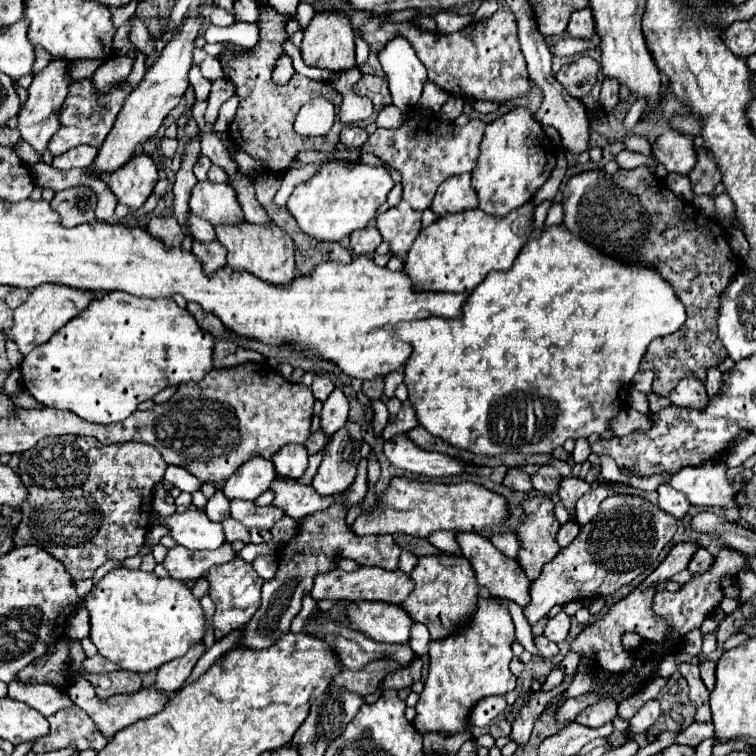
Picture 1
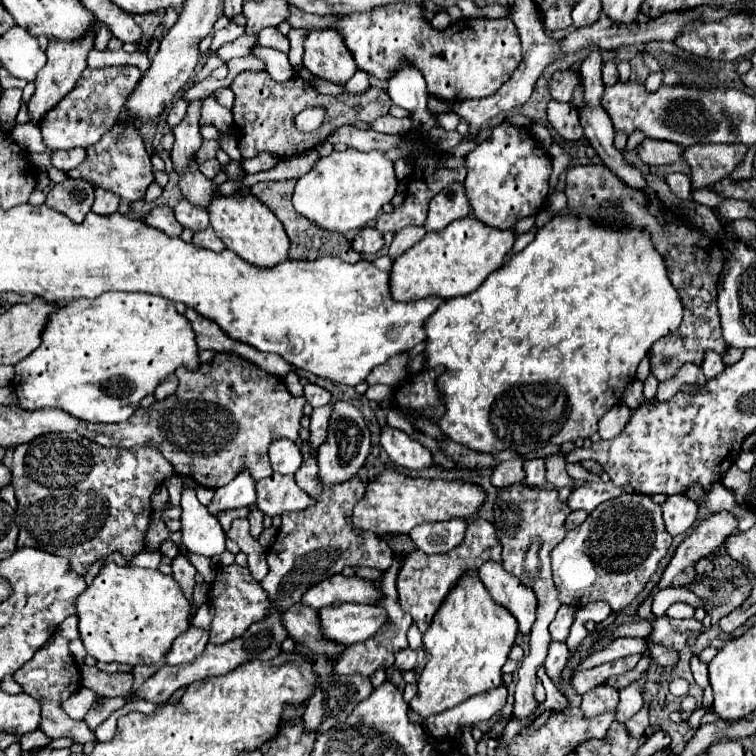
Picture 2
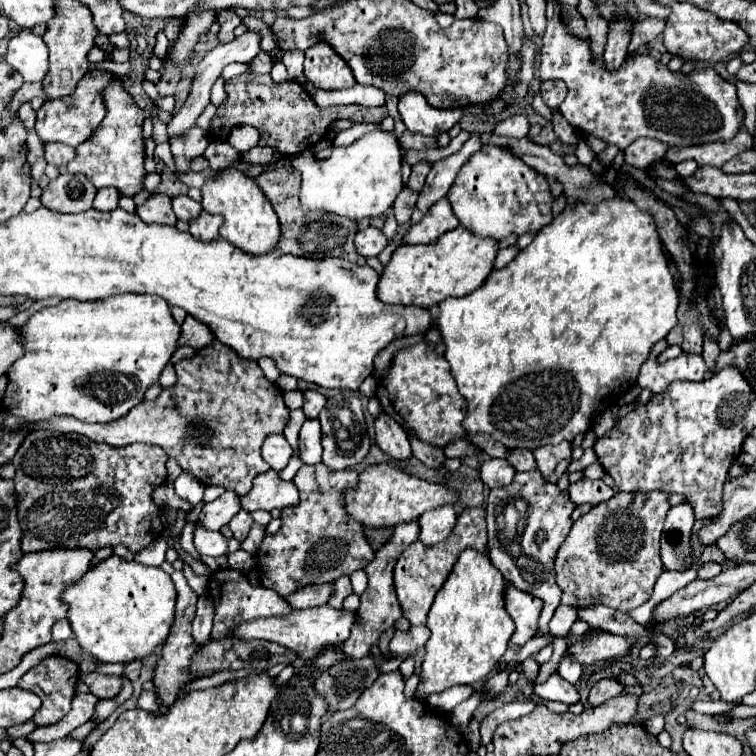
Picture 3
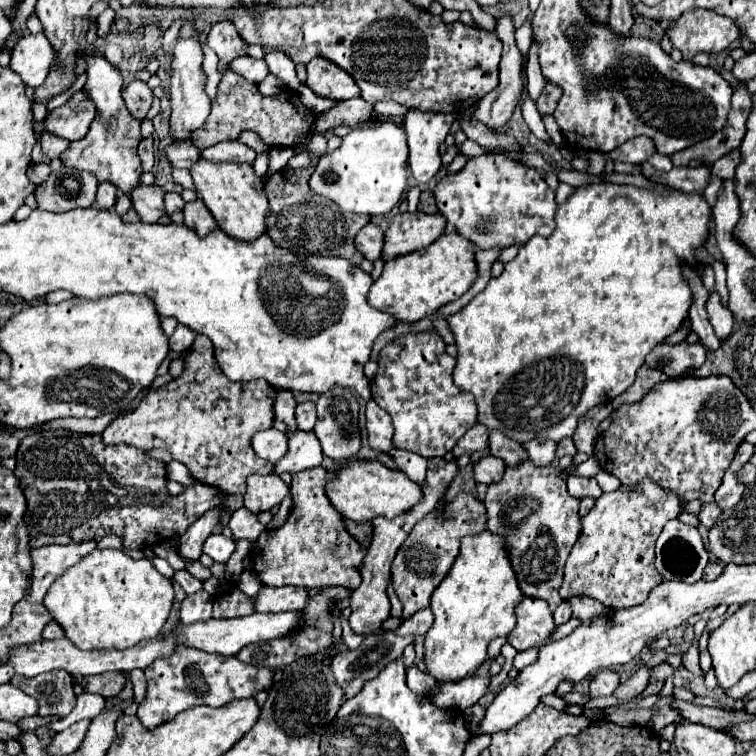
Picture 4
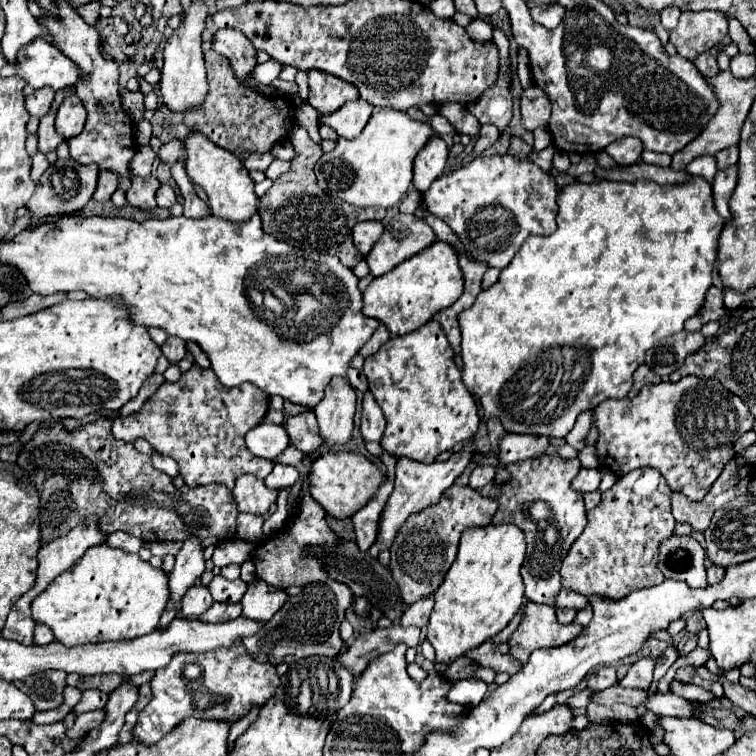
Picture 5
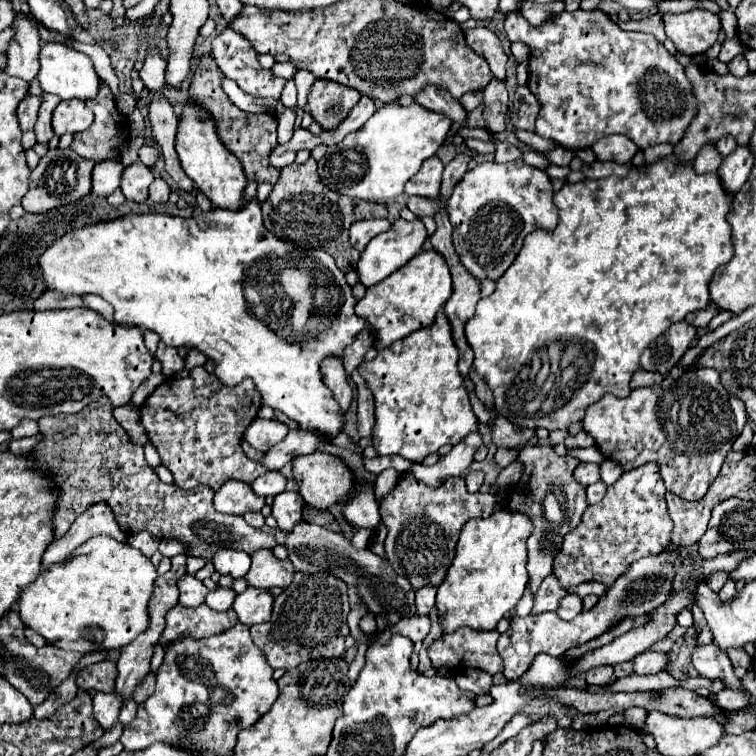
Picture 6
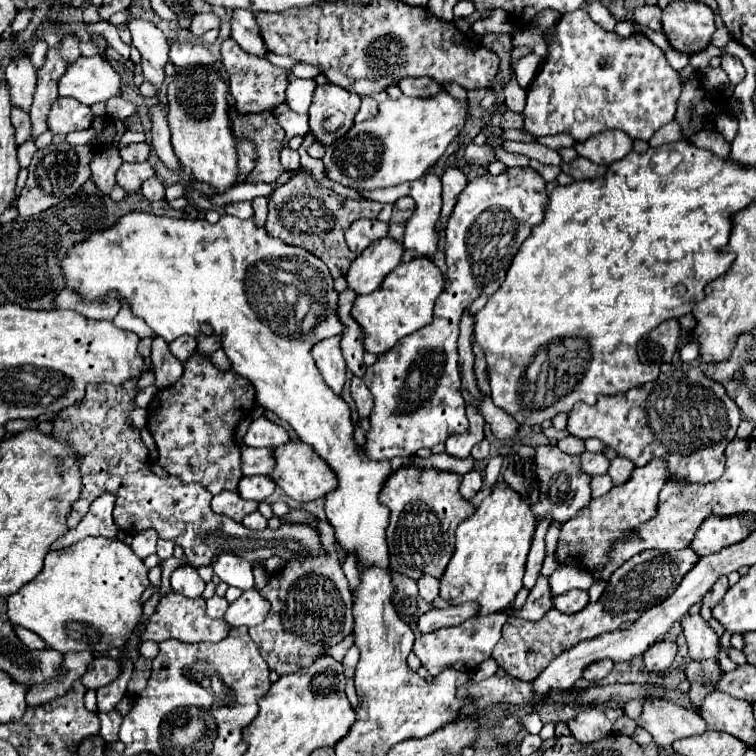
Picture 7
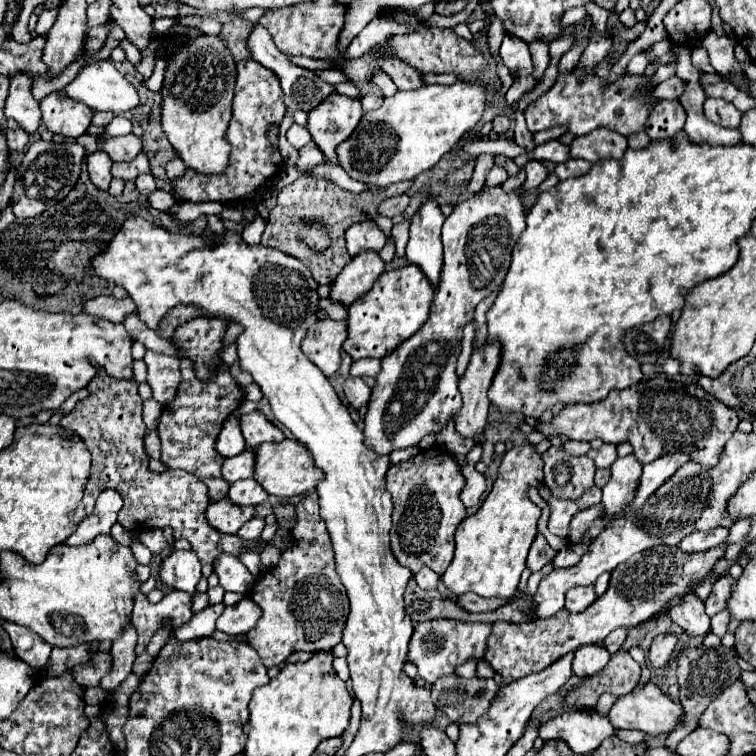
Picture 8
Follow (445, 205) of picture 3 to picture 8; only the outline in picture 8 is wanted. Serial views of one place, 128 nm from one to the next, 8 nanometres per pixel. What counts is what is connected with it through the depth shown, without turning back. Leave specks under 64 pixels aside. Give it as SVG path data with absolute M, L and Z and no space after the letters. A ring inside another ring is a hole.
M366 250L364 254L358 254L344 266L344 270L332 282L330 298L350 306L356 298L364 296L374 286L374 282L384 270L386 262L380 258L378 252Z

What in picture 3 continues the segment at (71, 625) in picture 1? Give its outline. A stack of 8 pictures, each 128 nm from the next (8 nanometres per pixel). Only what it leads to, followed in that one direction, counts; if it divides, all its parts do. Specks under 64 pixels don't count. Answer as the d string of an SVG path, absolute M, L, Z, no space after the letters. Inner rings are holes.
M60 620L52 628L52 640L68 640L68 638L72 638L72 634L74 632L72 632L72 626L68 620Z

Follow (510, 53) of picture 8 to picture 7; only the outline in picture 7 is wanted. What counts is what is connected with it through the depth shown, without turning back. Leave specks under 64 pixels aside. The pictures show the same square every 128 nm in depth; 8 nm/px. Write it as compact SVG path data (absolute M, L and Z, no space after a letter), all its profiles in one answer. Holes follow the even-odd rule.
M536 54L524 56L514 64L514 74L516 74L516 80L522 88L530 86L532 78L536 76L536 66L540 66L540 56L536 56Z

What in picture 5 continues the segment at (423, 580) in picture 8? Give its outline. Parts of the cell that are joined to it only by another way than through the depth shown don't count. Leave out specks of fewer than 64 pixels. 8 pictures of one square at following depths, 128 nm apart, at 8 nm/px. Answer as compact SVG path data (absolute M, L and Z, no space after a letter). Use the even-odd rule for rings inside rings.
M424 598L420 602L416 602L414 606L406 608L402 618L400 618L400 624L402 626L418 626L418 628L426 628L428 626L428 618L430 618L430 612L432 612L432 606L434 606L434 598Z

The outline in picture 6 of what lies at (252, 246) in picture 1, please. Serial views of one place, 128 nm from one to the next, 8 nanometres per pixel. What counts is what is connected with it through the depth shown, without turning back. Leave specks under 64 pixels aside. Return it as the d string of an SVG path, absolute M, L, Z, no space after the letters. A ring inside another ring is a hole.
M186 104L182 120L176 134L176 152L182 162L186 176L196 184L196 188L208 196L216 208L242 210L244 208L244 188L248 178L238 162L238 158L220 142L212 118L206 110L194 104Z

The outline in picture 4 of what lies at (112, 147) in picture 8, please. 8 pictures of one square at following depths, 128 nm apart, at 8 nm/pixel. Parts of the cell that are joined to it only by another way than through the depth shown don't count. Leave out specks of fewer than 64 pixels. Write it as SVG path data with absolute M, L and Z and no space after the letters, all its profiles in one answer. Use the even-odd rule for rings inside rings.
M172 142L166 150L166 158L174 168L192 168L200 160L200 150L192 142Z

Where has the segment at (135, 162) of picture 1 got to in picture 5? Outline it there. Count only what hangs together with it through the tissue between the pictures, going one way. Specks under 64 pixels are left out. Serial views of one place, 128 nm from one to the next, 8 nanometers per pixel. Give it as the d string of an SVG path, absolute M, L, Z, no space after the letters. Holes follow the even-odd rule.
M60 6L60 16L64 22L52 22L48 14L42 14L46 28L52 32L52 36L58 42L58 48L72 60L76 66L84 72L84 78L76 84L76 94L84 102L88 110L88 120L82 130L82 134L68 140L70 158L78 164L96 164L100 170L110 170L118 176L130 174L130 160L136 154L136 142L134 142L134 124L126 116L120 104L120 72L118 64L114 60L104 58L100 34L90 28L78 14L72 10L72 6Z

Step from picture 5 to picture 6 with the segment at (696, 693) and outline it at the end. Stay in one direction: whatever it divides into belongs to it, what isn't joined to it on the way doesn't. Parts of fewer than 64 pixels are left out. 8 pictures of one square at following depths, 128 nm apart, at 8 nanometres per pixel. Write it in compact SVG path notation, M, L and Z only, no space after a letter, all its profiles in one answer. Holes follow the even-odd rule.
M720 690L716 694L716 702L724 710L736 710L736 708L746 708L748 706L748 698L744 698L742 694L730 692L730 690Z

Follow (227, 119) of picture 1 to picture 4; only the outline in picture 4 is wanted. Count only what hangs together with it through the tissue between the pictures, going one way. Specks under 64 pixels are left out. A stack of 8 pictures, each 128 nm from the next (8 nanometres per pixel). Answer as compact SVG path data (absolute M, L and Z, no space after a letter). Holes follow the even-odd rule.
M230 20L216 22L206 38L206 44L218 54L220 75L223 75L232 58L246 54L246 42L240 38L240 34L236 34L236 26Z

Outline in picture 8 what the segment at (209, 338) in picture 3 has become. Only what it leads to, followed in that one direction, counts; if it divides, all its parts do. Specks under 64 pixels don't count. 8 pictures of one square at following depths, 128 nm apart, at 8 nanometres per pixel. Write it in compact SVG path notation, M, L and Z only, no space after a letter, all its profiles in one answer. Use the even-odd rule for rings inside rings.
M148 350L144 356L144 362L148 364L146 382L152 386L154 400L158 400L162 406L172 402L172 398L176 396L176 390L178 390L178 382L180 382L178 358Z

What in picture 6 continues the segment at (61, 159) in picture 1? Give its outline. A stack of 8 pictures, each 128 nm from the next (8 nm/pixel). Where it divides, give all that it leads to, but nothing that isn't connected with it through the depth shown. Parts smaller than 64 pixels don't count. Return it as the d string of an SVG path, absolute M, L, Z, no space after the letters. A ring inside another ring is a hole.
M44 94L44 102L42 102L40 112L38 112L38 122L34 126L38 144L48 144L54 136L54 132L52 132L52 112L58 106L58 102L60 102L60 98L56 98L54 94Z

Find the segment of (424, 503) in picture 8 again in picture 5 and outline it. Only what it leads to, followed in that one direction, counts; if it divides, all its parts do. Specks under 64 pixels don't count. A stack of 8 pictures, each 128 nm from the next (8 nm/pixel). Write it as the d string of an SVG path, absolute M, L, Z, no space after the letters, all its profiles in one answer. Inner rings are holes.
M452 486L444 492L444 498L424 514L416 514L416 518L408 518L408 522L400 528L396 542L392 544L392 578L398 584L404 606L412 606L414 602L428 598L442 584L446 570L456 560L458 540L464 528L480 528L488 526L492 514L496 512L496 500L480 496L470 486Z

